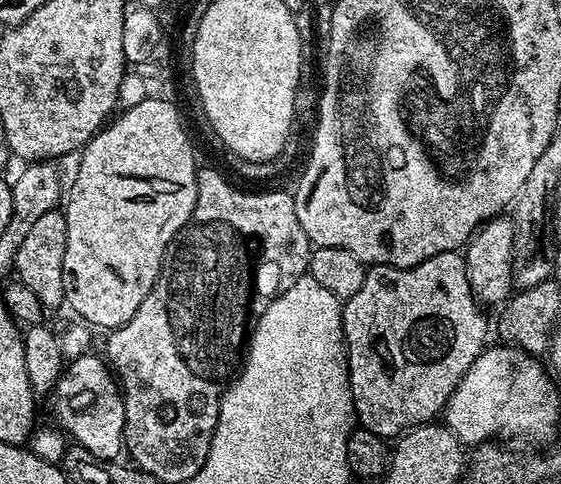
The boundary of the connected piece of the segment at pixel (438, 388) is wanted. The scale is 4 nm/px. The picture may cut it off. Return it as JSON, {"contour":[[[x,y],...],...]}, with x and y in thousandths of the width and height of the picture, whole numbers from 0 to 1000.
{"contour":[[[791,519],[738,552],[660,550],[652,558],[647,589],[640,589],[640,597],[626,616],[613,620],[608,638],[608,669],[615,690],[615,723],[622,738],[622,793],[626,795],[629,853],[635,872],[645,884],[660,888],[661,895],[679,901],[688,911],[706,909],[724,890],[734,890],[740,882],[774,872],[791,851],[793,831],[804,820],[804,812],[811,812],[811,795],[818,795],[825,771],[832,771],[832,762],[840,762],[847,738],[854,738],[868,715],[865,698],[870,696],[872,684],[875,692],[875,676],[873,669],[872,676],[865,669],[865,651],[857,640],[861,640],[859,628],[845,610],[836,587],[827,525],[813,519]]]}

